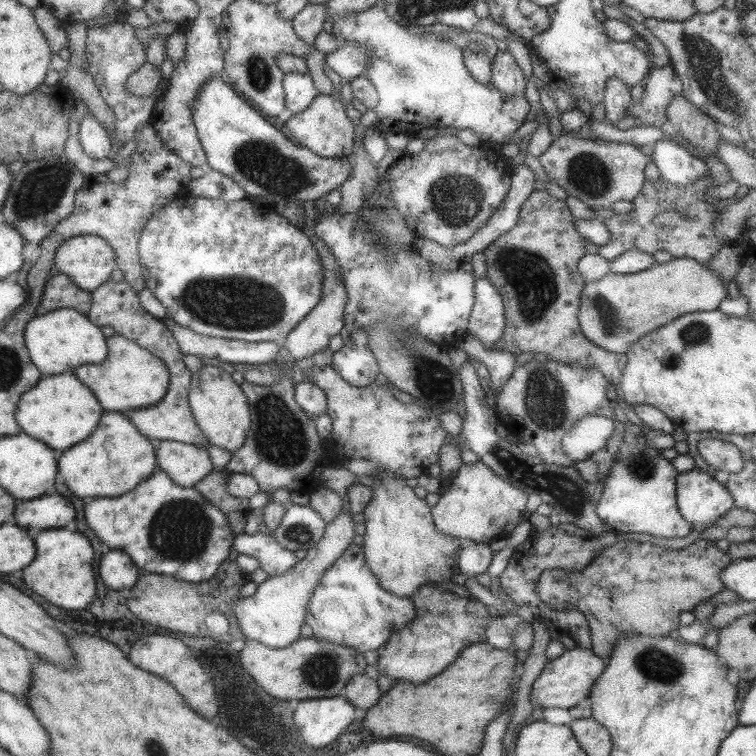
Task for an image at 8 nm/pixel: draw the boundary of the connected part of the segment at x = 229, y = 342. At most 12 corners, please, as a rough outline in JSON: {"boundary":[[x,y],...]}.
{"boundary":[[163,324],[181,354],[223,362],[263,364],[278,359],[276,342],[217,338]]}

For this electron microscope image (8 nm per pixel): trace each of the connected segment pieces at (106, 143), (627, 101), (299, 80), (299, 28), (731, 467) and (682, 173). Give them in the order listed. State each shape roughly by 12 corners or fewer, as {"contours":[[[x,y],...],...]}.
{"contours":[[[89,110],[77,126],[87,158],[109,158],[114,142]],[[607,78],[603,92],[605,122],[615,126],[633,105],[630,87]],[[285,73],[285,109],[305,110],[317,96],[309,74]],[[307,3],[292,19],[295,35],[314,43],[327,29],[324,3]],[[703,438],[697,452],[713,468],[742,469],[740,450],[729,442]],[[672,140],[654,142],[659,178],[687,186],[710,176],[706,164]]]}

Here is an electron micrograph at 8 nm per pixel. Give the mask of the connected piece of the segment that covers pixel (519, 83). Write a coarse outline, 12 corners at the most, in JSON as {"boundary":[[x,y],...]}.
{"boundary":[[498,52],[490,86],[501,95],[524,97],[526,79],[514,59]]}

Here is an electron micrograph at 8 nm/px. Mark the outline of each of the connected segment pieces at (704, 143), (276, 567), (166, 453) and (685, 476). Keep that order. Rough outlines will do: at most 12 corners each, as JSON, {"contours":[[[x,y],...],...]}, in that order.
{"contours":[[[681,95],[665,106],[666,123],[706,157],[721,136],[717,120]],[[239,533],[231,550],[253,556],[268,576],[298,562],[270,533]],[[154,442],[156,470],[193,487],[214,470],[207,449]],[[700,469],[679,472],[679,514],[713,525],[734,507],[727,488]]]}

